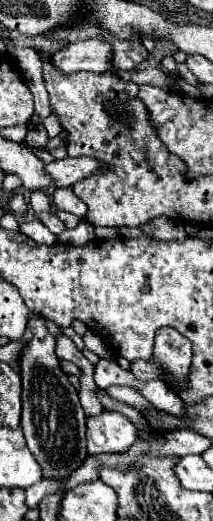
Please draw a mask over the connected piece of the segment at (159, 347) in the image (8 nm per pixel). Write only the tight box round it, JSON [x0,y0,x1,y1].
[131,327,193,387]

